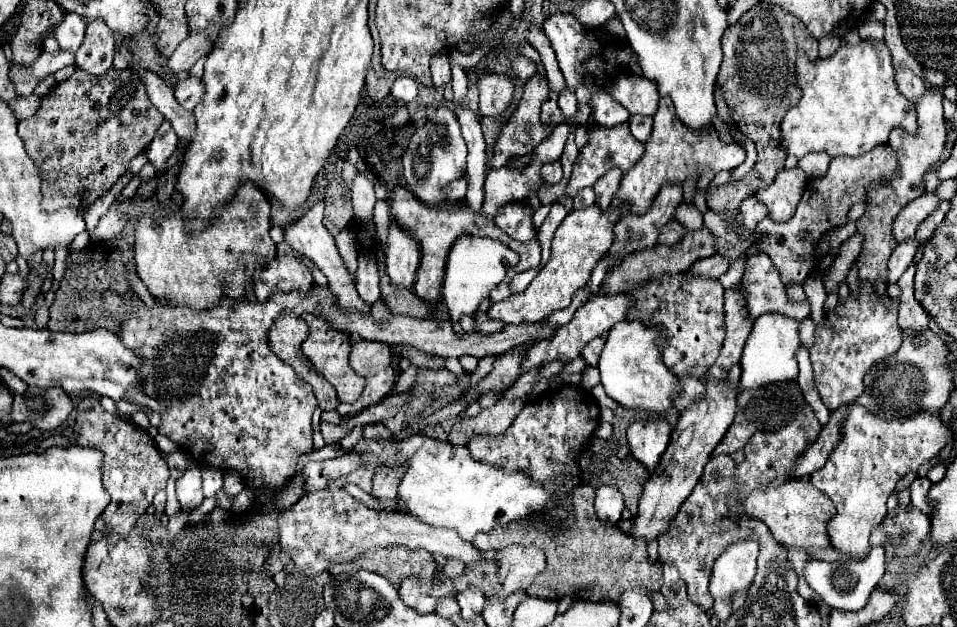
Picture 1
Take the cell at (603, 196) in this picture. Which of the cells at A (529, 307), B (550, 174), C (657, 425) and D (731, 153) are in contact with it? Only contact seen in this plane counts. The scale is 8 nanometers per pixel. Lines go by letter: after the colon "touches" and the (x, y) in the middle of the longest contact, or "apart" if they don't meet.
A: touches (600, 208)
B: apart
C: apart
D: touches (619, 185)

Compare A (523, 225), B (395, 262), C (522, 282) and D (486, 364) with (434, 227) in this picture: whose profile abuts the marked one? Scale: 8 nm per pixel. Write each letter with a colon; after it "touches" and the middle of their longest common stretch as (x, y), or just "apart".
A: touches (508, 234)
B: touches (416, 244)
C: touches (512, 279)
D: apart

